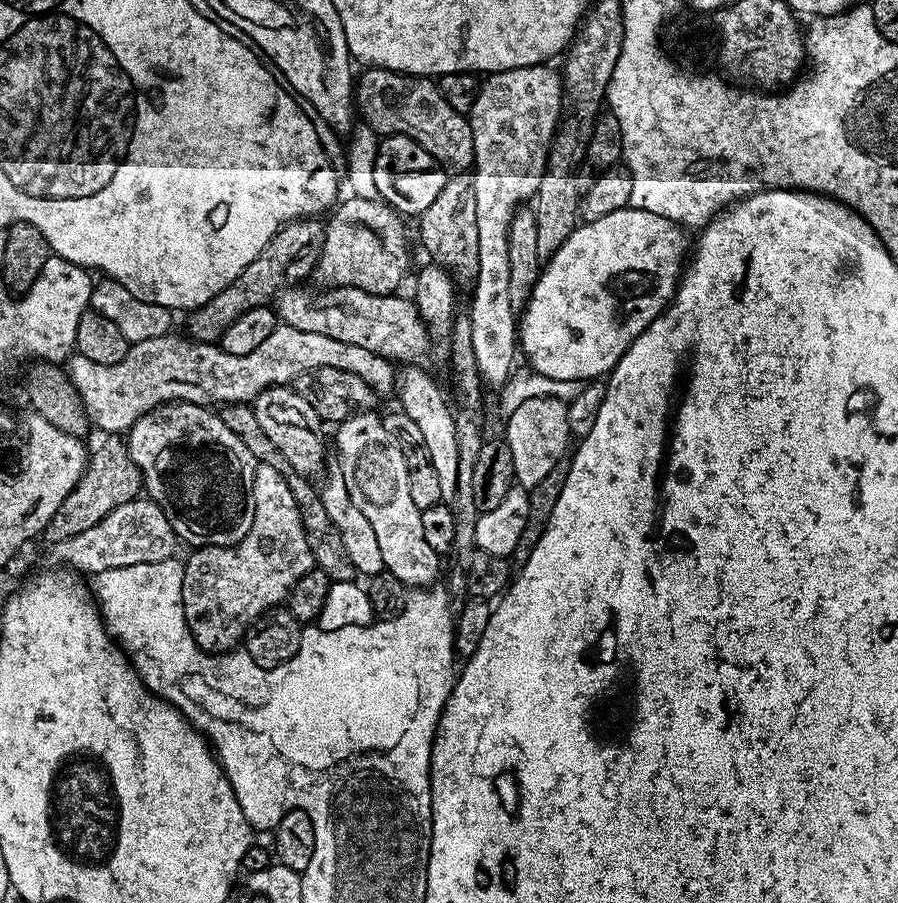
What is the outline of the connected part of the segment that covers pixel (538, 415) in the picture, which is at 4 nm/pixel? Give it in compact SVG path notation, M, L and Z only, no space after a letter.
M556 397L529 398L507 416L506 424L510 458L514 458L515 483L526 489L538 486L538 482L542 482L542 478L546 478L546 474L550 474L569 451L568 404Z

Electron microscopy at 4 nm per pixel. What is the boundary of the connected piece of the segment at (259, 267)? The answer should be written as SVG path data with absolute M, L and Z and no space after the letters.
M316 218L291 220L278 229L271 242L258 254L258 258L254 258L254 262L250 262L250 266L246 266L246 270L242 270L242 274L238 274L238 278L234 278L230 286L226 286L226 290L214 294L208 304L203 304L191 313L192 321L188 324L189 330L192 331L189 332L191 339L197 342L219 341L226 326L230 326L234 318L251 308L271 305L284 289L307 281L304 279L313 275L324 245L326 228L325 225L320 225L320 222Z

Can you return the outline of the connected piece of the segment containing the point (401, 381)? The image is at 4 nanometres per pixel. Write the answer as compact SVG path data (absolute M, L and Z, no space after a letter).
M408 366L405 372L398 376L398 393L400 392L399 407L422 430L422 438L426 438L426 450L430 454L430 462L434 462L434 470L438 470L438 482L442 486L444 496L452 498L458 482L458 437L455 433L455 418L453 409L448 409L444 396L438 385L432 381L432 376L420 366Z

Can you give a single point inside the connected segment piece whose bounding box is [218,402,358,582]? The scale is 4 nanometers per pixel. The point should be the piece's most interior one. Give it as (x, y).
(329, 553)

